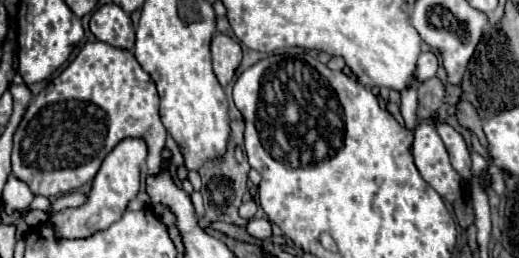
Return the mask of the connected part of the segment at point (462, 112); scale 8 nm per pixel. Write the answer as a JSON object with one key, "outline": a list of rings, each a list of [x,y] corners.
{"outline":[[[459,101],[457,105],[457,117],[461,121],[461,125],[469,127],[479,141],[485,141],[485,133],[483,133],[483,119],[479,117],[477,109],[469,103],[469,101]]]}

